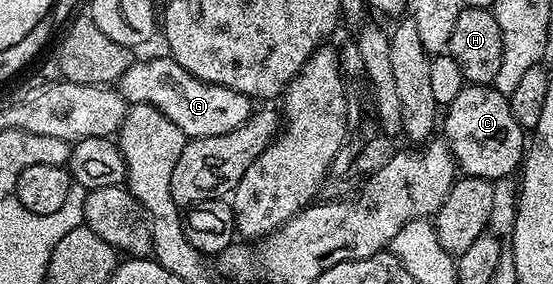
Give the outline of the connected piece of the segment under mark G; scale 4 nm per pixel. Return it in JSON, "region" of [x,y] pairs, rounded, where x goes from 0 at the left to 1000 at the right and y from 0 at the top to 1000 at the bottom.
{"region":[[[307,194],[273,201],[268,215],[239,211],[233,250],[215,271],[212,310],[237,370],[284,377],[307,426],[320,433],[320,447],[327,447],[340,489],[429,461],[458,394],[456,345],[436,320],[356,278]]]}

